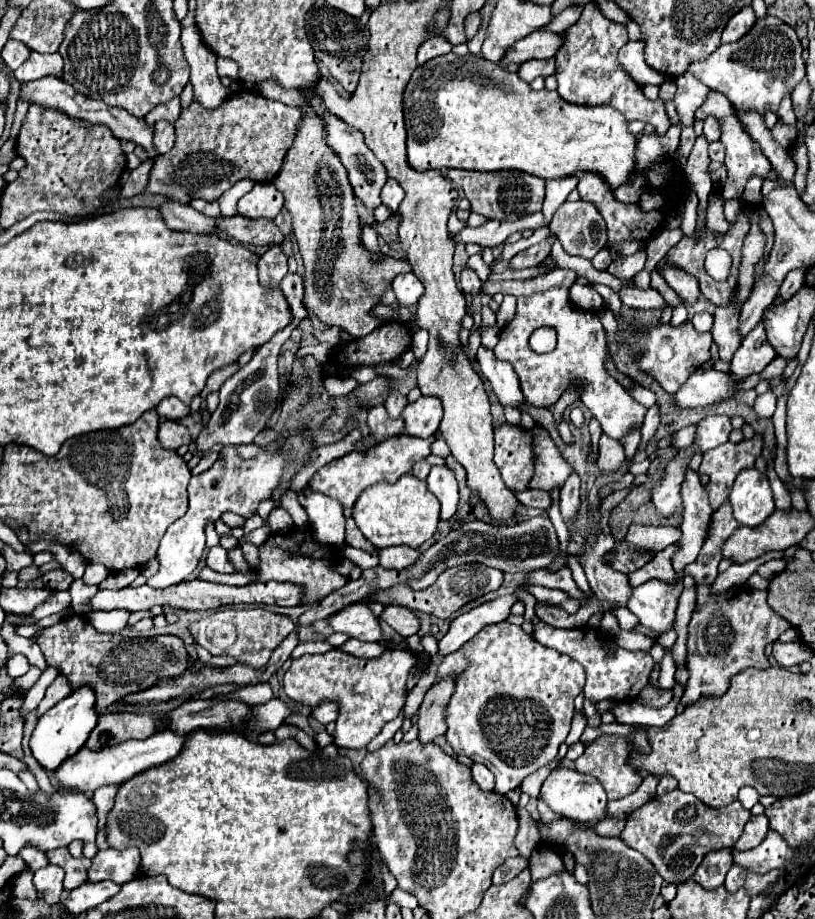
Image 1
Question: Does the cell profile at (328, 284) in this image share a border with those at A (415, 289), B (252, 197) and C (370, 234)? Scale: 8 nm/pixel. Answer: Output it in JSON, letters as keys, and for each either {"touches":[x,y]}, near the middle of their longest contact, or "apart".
{"A":{"touches":[394,278]},"B":{"touches":[280,192]},"C":{"touches":[368,248]}}

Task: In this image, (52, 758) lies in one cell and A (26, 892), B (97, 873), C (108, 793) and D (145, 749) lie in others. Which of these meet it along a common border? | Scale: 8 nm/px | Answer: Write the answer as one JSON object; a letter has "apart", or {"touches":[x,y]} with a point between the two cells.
{"A":"apart","B":"apart","C":"apart","D":{"touches":[67,758]}}

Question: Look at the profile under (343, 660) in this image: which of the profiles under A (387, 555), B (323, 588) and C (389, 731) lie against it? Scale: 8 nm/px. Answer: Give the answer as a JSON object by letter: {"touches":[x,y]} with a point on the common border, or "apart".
{"A":"apart","B":"apart","C":{"touches":[382,728]}}

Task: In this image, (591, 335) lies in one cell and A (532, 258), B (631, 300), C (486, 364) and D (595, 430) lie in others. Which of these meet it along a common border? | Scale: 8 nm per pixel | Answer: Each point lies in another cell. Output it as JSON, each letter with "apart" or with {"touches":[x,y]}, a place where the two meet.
{"A":"apart","B":"apart","C":{"touches":[514,372]},"D":{"touches":[599,423]}}

